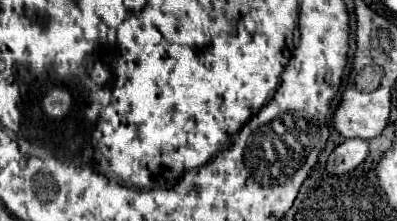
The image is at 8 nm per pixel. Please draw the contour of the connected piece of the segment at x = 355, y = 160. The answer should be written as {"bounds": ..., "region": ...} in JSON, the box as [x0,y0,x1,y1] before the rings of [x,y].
{"bounds":[326,139,370,173],"region":[[[346,139],[342,145],[338,145],[328,163],[326,163],[326,171],[332,173],[348,173],[354,167],[358,167],[370,153],[370,145],[366,139]]]}

